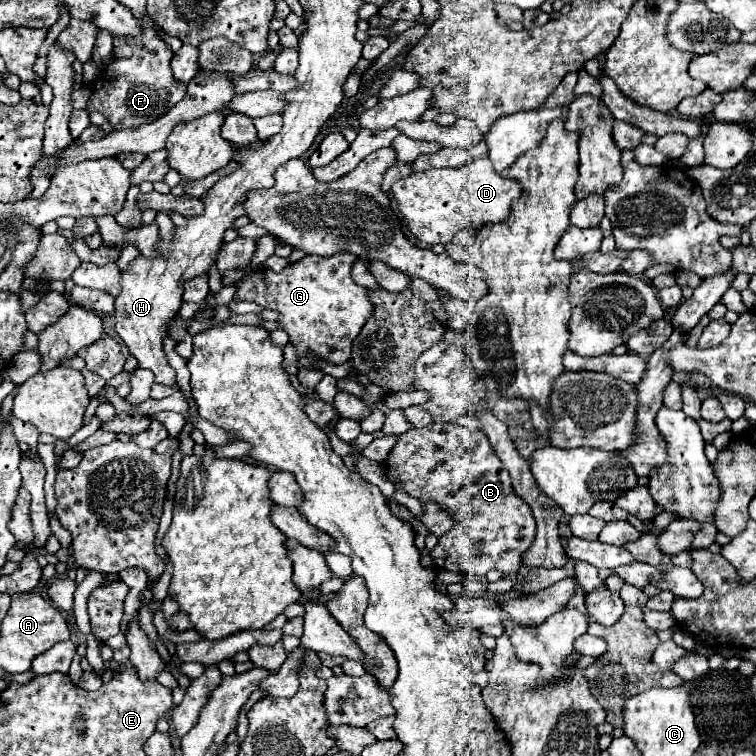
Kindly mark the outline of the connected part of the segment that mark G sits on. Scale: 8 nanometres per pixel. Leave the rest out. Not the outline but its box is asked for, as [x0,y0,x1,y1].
[235,254,375,364]

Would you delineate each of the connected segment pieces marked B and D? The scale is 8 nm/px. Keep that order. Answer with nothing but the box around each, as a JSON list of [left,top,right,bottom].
[[387,422,535,576],[393,156,521,246]]

